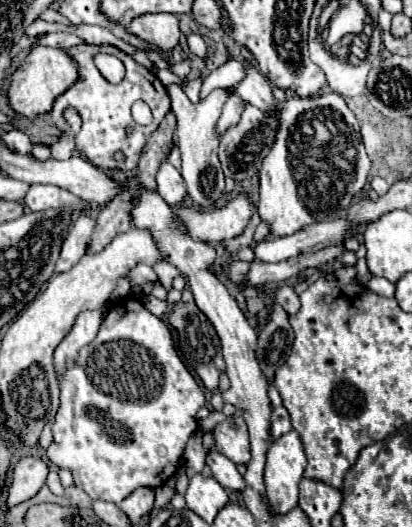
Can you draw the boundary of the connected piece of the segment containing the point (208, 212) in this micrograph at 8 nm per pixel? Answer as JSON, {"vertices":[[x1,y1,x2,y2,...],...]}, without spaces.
{"vertices":[[237,193,223,207,215,209,199,209,195,205,173,207,173,217,181,221,181,225,187,229,187,235,205,243,219,243,241,235,253,213,255,205,247,193]]}

